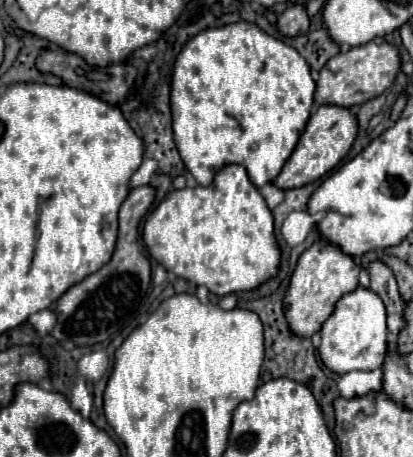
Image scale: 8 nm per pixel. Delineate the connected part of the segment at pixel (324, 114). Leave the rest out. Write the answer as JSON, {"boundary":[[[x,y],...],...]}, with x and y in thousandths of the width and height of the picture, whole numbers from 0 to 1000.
{"boundary":[[[770,232],[760,241],[760,249],[751,254],[736,289],[726,293],[726,306],[722,306],[707,341],[697,346],[683,376],[673,381],[673,389],[663,389],[659,403],[678,416],[702,416],[702,411],[731,411],[741,403],[775,394],[785,381],[809,372],[828,354],[828,346],[843,337],[843,328],[862,302],[862,284],[867,284],[862,258],[838,236]]]}

